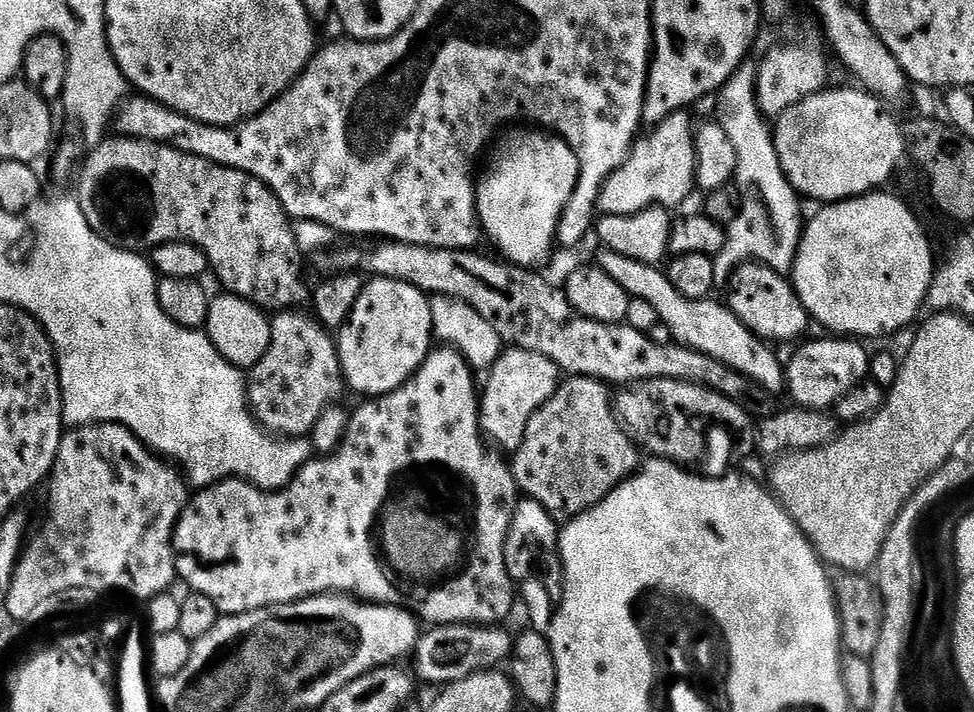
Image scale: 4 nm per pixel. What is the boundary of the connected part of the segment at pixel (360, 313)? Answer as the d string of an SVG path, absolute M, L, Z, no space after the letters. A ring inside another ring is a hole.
M372 278L365 283L362 294L358 298L358 303L354 305L354 310L350 314L350 318L345 322L343 328L339 329L338 339L336 340L336 352L340 355L340 370L344 373L345 385L347 385L351 391L353 388L354 391L361 392L364 398L385 396L387 392L395 392L396 389L401 388L403 384L419 370L420 364L426 359L433 347L432 305L429 297L421 292L419 288L415 288L412 284L407 284L401 280L386 280L383 278Z

